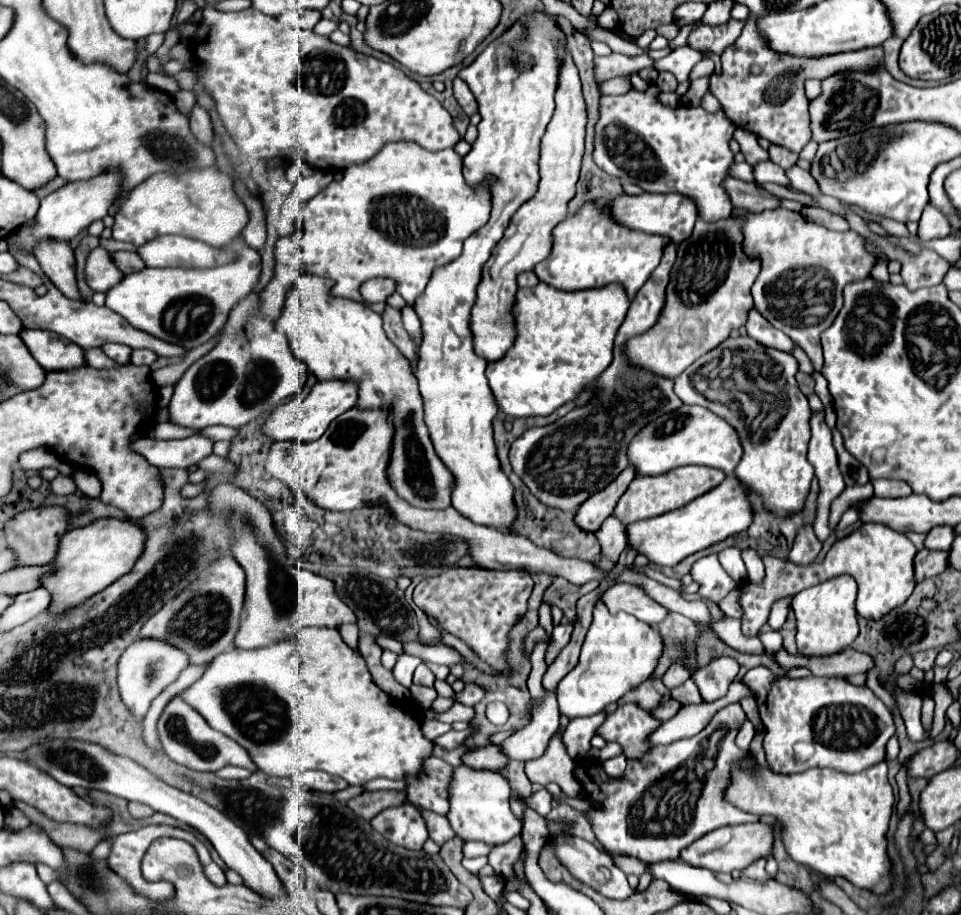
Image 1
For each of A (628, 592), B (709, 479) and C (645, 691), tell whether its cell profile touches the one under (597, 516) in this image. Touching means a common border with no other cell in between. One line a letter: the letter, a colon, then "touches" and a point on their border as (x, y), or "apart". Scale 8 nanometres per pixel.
A: apart
B: touches (623, 494)
C: apart

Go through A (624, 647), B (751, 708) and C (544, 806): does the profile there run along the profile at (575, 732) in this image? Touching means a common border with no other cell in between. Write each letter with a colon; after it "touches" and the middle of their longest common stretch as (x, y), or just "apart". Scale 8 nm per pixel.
A: touches (588, 715)
B: apart
C: apart

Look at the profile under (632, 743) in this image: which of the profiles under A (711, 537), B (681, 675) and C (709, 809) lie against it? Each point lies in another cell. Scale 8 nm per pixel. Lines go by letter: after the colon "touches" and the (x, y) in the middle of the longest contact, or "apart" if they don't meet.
A: apart
B: apart
C: touches (642, 758)

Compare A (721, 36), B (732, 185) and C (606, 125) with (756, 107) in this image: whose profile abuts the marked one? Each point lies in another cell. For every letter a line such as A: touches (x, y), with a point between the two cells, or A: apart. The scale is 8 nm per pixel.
A: touches (736, 40)
B: apart
C: touches (728, 118)

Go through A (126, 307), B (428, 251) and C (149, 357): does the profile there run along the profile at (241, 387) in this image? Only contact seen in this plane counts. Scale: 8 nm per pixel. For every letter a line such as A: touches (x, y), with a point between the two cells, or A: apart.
A: touches (230, 310)
B: touches (260, 312)
C: apart

